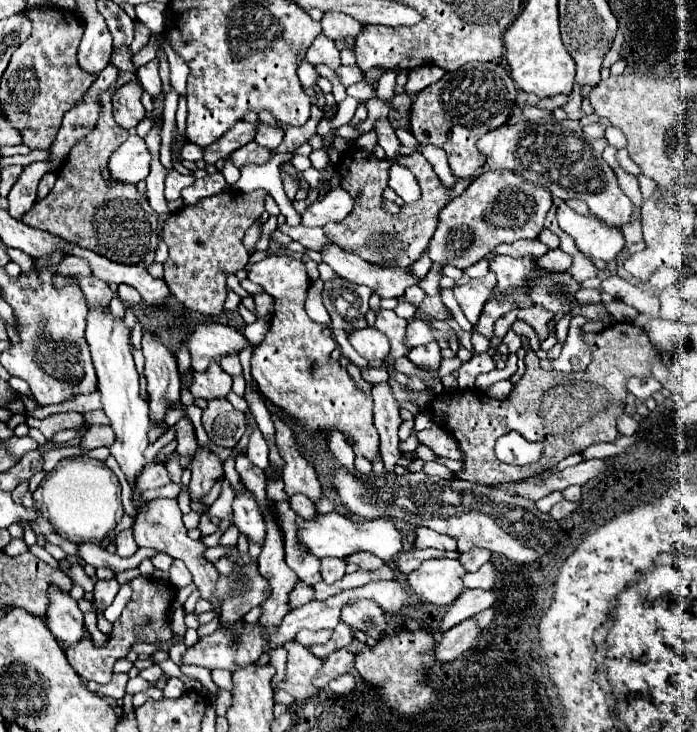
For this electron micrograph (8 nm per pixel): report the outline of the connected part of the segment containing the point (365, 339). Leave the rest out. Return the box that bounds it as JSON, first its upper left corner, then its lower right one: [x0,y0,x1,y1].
[351,328,389,360]

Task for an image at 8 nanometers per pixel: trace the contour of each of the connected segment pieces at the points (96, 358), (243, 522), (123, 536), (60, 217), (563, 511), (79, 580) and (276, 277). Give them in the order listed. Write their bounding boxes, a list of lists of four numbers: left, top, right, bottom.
[[85,310,149,512],[233,492,265,546],[115,528,139,556],[23,90,159,266],[551,500,577,520],[61,564,95,592],[249,256,379,462]]

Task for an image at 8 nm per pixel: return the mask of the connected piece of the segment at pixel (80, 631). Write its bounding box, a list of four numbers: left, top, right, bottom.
[47,588,85,650]

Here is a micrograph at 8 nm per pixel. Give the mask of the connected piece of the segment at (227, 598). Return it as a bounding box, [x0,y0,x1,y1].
[213,550,267,626]

